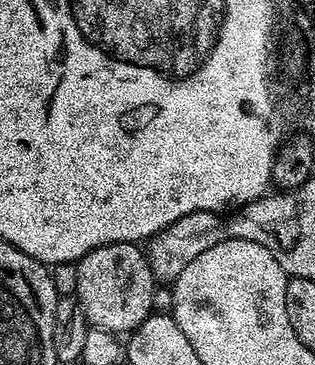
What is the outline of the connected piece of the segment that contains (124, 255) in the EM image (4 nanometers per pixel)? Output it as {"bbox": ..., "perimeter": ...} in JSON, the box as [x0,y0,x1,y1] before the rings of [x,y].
{"bbox":[74,242,157,334],"perimeter":[[[117,242],[89,250],[76,263],[76,272],[74,297],[90,327],[130,334],[152,315],[157,281],[151,273],[146,251],[138,243]]]}

